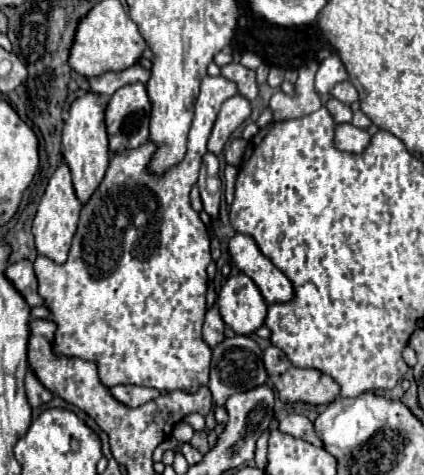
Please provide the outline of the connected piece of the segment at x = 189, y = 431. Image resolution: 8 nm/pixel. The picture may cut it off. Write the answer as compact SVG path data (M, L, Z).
M181 422L181 424L175 426L175 430L173 430L171 436L179 442L179 448L181 448L185 442L191 442L191 438L193 438L193 428L191 428L187 422Z

